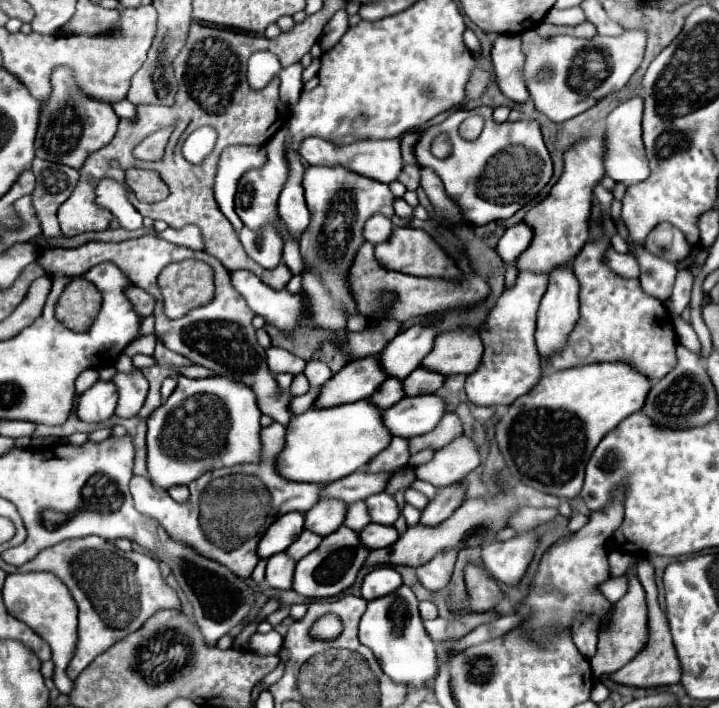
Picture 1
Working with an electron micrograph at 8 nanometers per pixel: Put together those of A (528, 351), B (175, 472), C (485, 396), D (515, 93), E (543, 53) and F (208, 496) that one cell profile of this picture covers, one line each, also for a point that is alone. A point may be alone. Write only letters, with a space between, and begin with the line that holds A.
A C
B
D
E
F

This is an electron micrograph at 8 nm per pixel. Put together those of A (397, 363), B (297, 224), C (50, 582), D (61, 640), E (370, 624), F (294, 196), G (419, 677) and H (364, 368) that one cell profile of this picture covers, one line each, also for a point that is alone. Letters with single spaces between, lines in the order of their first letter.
A
B F
C D
E G
H

